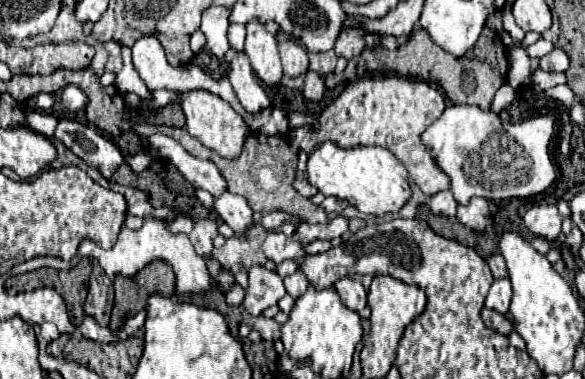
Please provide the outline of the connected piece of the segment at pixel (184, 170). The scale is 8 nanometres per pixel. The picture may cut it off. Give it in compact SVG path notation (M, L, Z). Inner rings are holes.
M155 134L155 136L149 136L149 142L159 152L161 158L171 160L179 168L179 172L193 184L193 188L207 190L213 198L221 196L227 190L227 182L223 180L221 172L213 162L191 156L179 142L167 136Z

